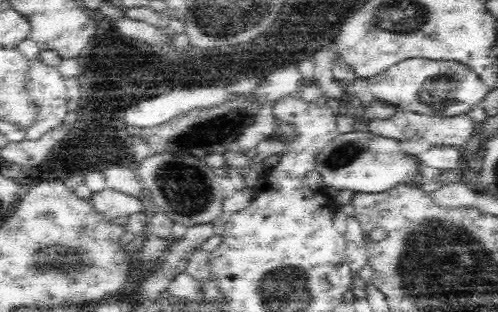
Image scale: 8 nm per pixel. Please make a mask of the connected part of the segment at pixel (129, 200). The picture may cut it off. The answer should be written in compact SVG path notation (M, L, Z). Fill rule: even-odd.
M104 188L104 190L93 194L91 203L98 214L102 213L110 219L130 216L134 212L145 210L140 199L109 188Z

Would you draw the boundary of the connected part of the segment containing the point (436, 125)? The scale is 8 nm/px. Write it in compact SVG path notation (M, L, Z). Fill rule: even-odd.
M398 110L388 120L376 118L376 120L368 120L366 123L368 130L376 136L393 138L398 141L422 142L424 140L432 146L462 146L474 136L474 132L476 132L474 126L477 124L466 114L428 116L402 110Z

